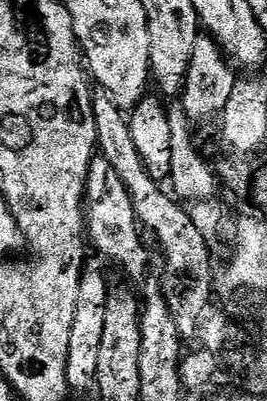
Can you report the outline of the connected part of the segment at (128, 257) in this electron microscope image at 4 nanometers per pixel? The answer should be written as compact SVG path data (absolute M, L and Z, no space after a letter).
M97 155L90 163L85 190L87 206L87 235L91 244L111 263L127 276L140 280L145 274L149 259L139 237L141 229L135 215L135 208L129 198L128 189L121 177L113 171L112 164Z

